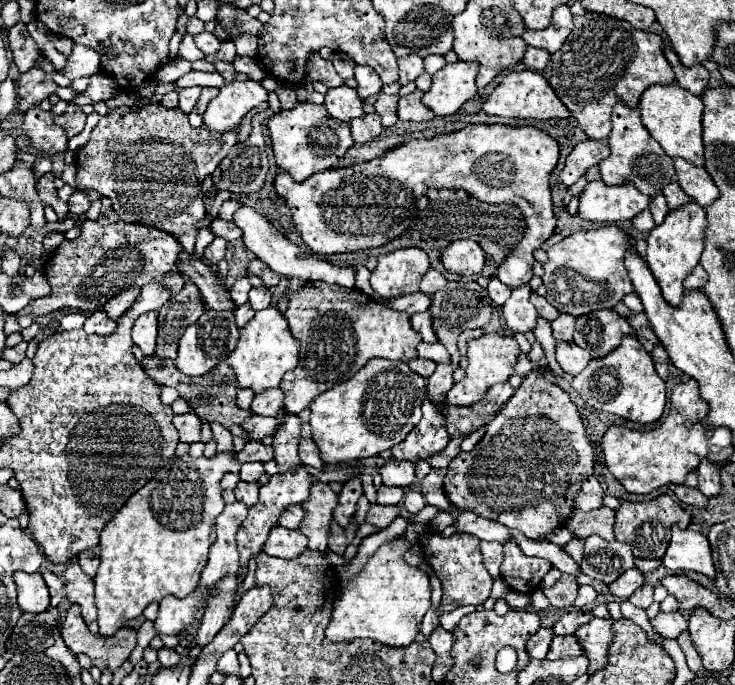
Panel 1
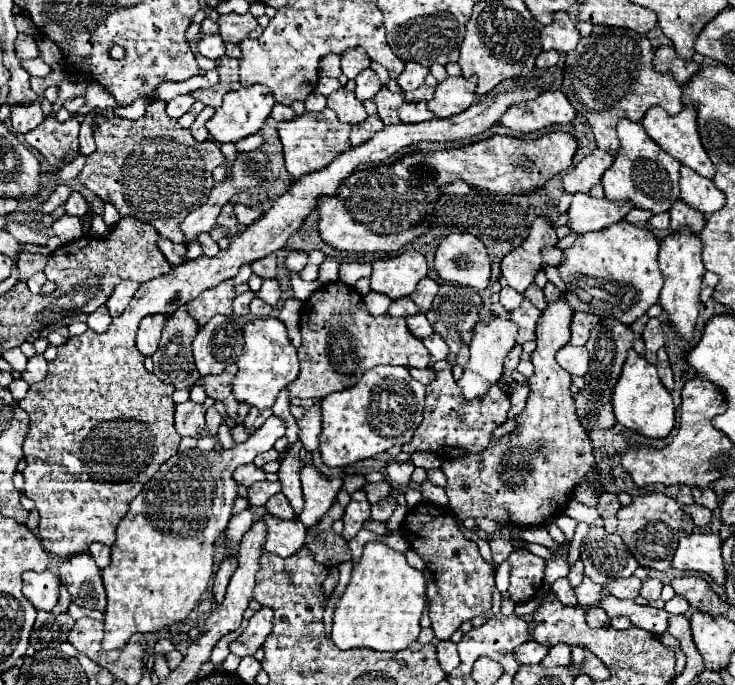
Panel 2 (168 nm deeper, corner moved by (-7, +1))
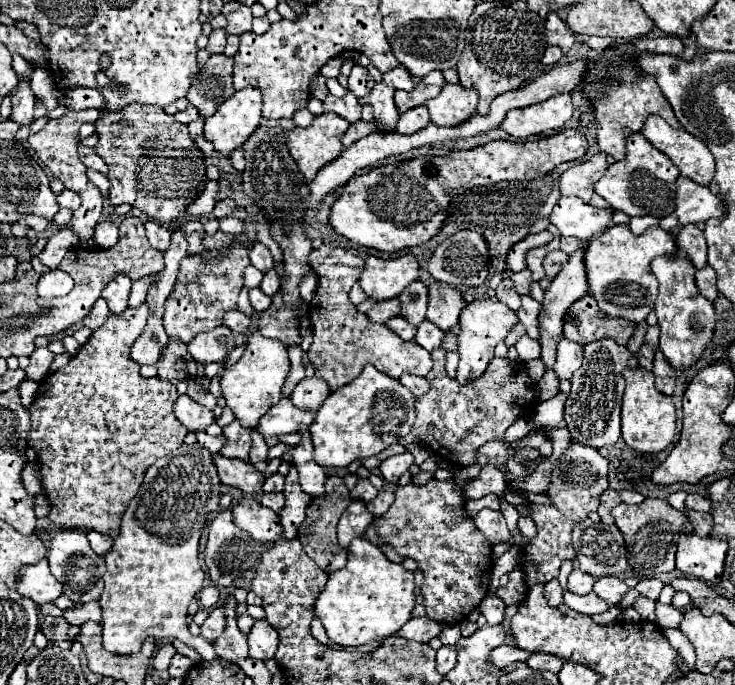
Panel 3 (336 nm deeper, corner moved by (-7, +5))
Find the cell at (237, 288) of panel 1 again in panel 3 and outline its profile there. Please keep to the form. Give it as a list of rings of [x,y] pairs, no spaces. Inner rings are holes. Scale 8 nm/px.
[[[235,309],[235,311],[227,311],[223,315],[223,325],[229,327],[233,333],[245,333],[249,329],[249,325],[251,325],[251,319]]]

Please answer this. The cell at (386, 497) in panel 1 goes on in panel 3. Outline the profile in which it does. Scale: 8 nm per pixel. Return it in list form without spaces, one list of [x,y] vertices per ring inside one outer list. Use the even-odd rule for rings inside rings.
[[[359,479],[359,483],[351,489],[351,499],[361,499],[365,503],[369,503],[371,499],[375,499],[377,495],[377,489],[369,483],[369,479]]]

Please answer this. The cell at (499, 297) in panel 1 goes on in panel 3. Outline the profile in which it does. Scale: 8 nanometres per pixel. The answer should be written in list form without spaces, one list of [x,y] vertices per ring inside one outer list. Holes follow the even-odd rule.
[[[509,277],[503,279],[495,291],[497,291],[497,299],[499,299],[499,301],[503,301],[509,309],[519,311],[519,307],[521,307],[521,297],[519,297],[519,293],[515,291],[515,287],[513,287],[513,283],[511,283]]]

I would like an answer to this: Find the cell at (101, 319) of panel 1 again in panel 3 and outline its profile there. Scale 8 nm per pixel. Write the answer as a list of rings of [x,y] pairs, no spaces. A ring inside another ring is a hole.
[[[97,299],[93,309],[89,311],[89,315],[83,319],[83,325],[89,327],[89,329],[97,329],[97,327],[101,327],[105,323],[107,315],[109,315],[109,307],[107,307],[105,299]]]

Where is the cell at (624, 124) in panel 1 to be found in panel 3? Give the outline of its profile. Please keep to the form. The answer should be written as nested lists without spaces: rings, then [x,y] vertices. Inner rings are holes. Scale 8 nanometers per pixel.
[[[635,133],[627,141],[627,157],[609,165],[605,175],[595,183],[595,193],[601,195],[615,211],[623,211],[629,217],[653,215],[663,219],[675,209],[677,177],[679,169],[671,163],[671,159],[655,149],[641,133]]]

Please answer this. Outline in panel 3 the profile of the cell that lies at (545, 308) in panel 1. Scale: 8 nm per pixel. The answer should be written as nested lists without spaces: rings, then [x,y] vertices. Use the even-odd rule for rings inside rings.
[[[507,269],[507,275],[515,283],[515,289],[519,295],[529,295],[529,285],[531,285],[531,271],[529,269],[523,269],[519,273]]]

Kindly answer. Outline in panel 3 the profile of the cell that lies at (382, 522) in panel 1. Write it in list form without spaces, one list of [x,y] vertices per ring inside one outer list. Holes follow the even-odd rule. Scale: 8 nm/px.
[[[379,491],[377,497],[367,503],[367,509],[369,509],[375,517],[381,517],[381,515],[393,505],[393,501],[395,501],[395,495],[393,495],[391,491]]]

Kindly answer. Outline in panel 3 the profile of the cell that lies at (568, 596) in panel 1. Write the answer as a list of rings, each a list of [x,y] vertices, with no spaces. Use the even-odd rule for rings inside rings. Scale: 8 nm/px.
[[[551,579],[549,583],[545,583],[543,595],[545,595],[549,607],[557,607],[557,605],[561,603],[561,597],[563,597],[563,591],[561,591],[561,587],[559,587],[559,581],[557,581],[557,579]]]

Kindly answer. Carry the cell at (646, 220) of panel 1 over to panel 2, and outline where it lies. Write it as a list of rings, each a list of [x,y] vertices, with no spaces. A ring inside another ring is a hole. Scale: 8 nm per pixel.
[[[631,209],[625,219],[627,219],[629,223],[635,223],[635,225],[645,225],[645,223],[649,223],[647,219],[651,219],[651,217],[653,217],[651,211],[645,211],[645,209]]]

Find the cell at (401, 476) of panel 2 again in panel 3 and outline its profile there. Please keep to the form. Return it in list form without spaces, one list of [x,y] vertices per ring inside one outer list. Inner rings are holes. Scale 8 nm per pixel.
[[[401,453],[401,455],[393,455],[389,459],[385,459],[381,465],[379,465],[379,471],[383,475],[385,481],[389,483],[397,483],[399,477],[415,463],[413,455],[411,453]]]

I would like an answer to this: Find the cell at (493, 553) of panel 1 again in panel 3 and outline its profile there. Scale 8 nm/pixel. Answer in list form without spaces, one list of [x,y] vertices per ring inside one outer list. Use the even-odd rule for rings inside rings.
[[[481,509],[473,521],[475,521],[477,529],[489,539],[491,545],[497,545],[501,541],[507,541],[511,537],[511,533],[507,529],[507,523],[505,523],[501,511]]]

